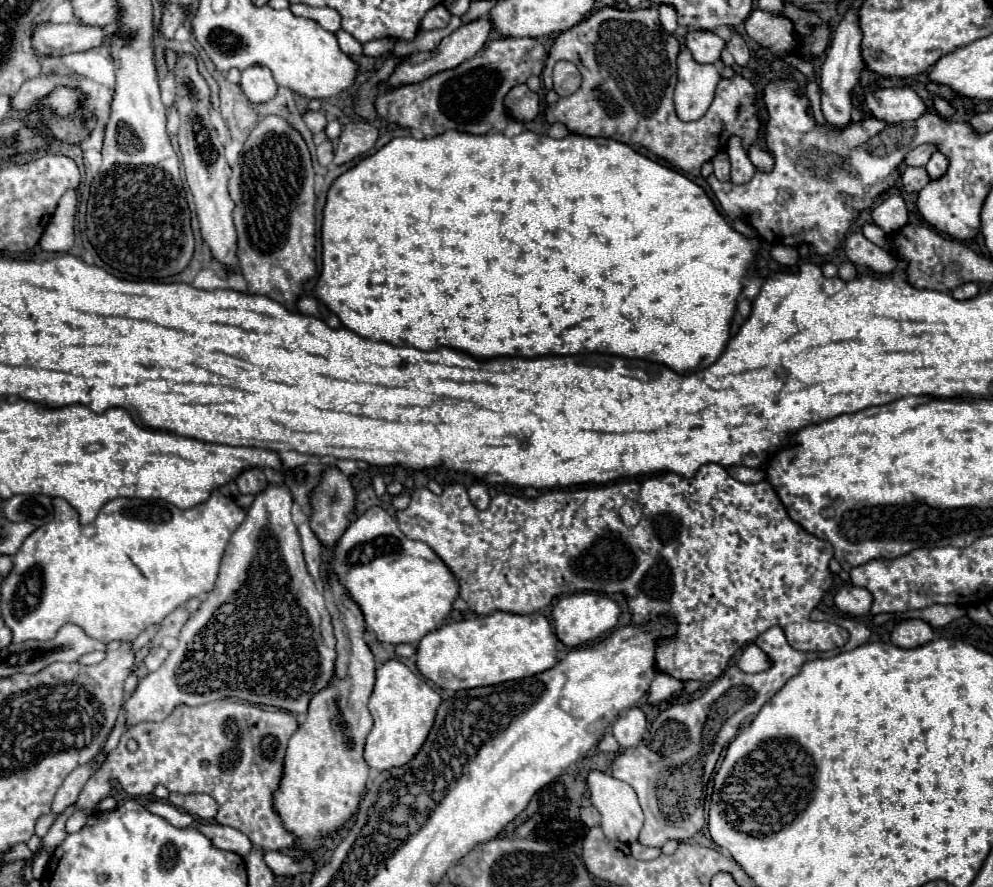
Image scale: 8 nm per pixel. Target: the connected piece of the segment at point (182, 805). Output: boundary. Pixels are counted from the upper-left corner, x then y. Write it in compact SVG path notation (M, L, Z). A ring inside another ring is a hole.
M175 793L175 807L191 813L197 819L209 821L215 817L217 813L217 803L205 795L205 793L197 793L197 795L183 795L183 793Z

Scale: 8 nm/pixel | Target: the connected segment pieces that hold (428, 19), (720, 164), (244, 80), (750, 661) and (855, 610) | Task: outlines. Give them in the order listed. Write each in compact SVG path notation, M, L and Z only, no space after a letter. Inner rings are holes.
M437 5L433 9L429 9L421 21L421 29L429 31L429 29L439 29L439 27L445 27L447 21L449 21L449 11L443 7L443 5Z
M721 151L715 159L713 159L713 167L715 167L715 177L719 181L729 181L729 157L725 151Z
M253 65L247 67L241 75L241 89L245 93L245 97L251 103L265 103L271 101L277 93L277 83L271 75L271 71L267 67L261 65Z
M751 643L745 647L737 667L745 673L761 673L771 667L771 659L765 655L765 651L761 651L755 643Z
M845 585L835 595L835 605L839 607L839 611L855 615L855 617L869 613L871 601L873 601L871 593L863 587L855 587L855 585Z

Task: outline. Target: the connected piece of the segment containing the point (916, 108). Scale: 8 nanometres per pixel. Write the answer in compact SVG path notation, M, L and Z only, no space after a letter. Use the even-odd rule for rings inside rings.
M889 87L867 93L865 107L871 113L871 117L885 123L913 121L921 113L925 113L925 103L909 87Z

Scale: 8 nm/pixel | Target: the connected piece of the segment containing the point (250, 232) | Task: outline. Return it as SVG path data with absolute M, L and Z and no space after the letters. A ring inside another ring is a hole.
M277 115L265 117L249 133L249 137L247 137L247 141L243 145L243 151L239 155L239 161L233 167L231 179L229 179L229 195L235 201L233 219L235 219L235 229L237 229L237 235L239 235L239 241L237 241L237 259L239 259L239 267L243 271L243 277L249 283L249 293L267 295L273 301L279 301L281 305L285 305L289 311L297 311L297 299L299 299L299 293L301 293L301 285L303 285L305 279L315 275L315 261L313 261L313 257L315 257L315 209L313 209L315 207L315 191L313 191L313 179L315 179L315 171L313 171L313 163L311 163L311 155L309 155L305 139L301 137L301 133L289 121L285 121L285 119L277 117Z

